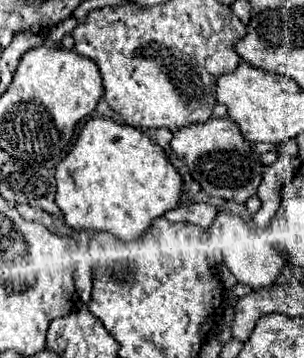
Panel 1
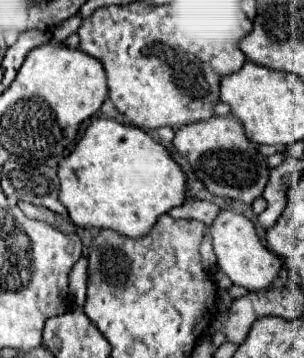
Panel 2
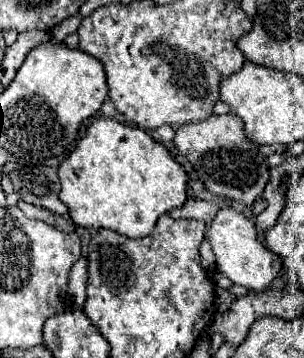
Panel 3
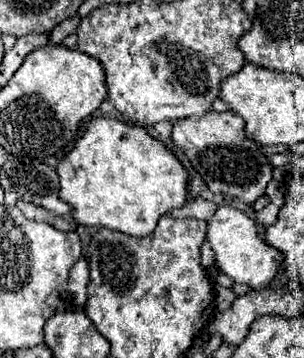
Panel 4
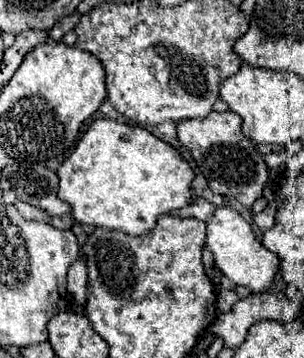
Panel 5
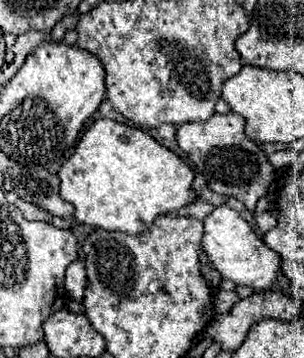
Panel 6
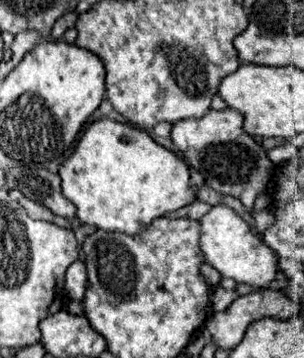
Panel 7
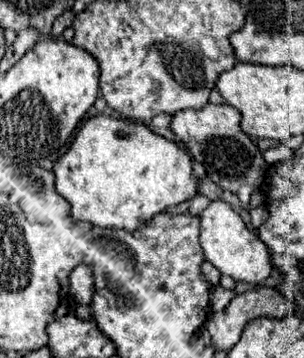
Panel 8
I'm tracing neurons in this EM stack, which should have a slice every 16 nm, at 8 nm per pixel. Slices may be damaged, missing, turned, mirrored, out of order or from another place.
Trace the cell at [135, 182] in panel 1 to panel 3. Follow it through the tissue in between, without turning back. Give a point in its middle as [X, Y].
[119, 179]

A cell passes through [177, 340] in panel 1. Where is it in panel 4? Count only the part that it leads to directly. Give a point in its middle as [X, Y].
[149, 296]

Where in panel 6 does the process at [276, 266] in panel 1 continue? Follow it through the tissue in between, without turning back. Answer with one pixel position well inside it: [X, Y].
[235, 251]

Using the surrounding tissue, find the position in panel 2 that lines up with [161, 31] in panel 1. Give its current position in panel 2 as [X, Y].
[166, 31]

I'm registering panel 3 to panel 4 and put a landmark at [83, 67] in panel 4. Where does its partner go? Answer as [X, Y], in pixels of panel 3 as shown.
[84, 66]

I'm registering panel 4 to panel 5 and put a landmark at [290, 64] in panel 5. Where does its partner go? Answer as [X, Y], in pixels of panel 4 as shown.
[294, 65]

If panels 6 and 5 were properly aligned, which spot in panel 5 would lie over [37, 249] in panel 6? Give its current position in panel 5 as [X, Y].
[37, 250]

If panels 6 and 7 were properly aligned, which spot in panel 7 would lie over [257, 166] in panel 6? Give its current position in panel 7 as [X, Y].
[255, 162]

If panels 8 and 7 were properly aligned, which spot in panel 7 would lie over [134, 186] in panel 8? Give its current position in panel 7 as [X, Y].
[136, 191]

